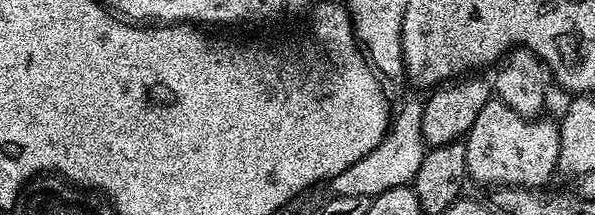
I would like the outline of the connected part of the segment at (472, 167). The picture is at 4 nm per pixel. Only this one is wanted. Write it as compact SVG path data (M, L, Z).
M496 96L491 97L472 124L465 138L466 172L471 183L483 182L487 188L495 186L525 186L542 188L558 170L560 152L559 123L554 120L535 120L512 112Z

